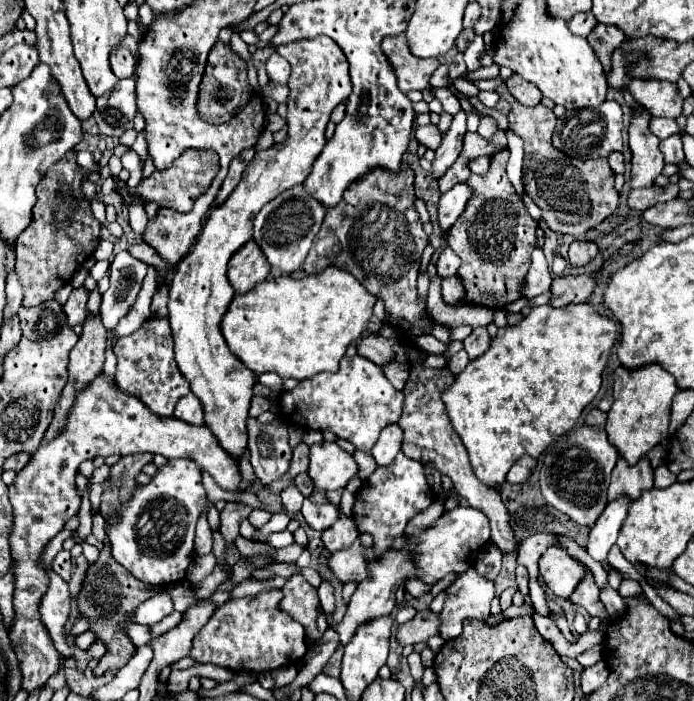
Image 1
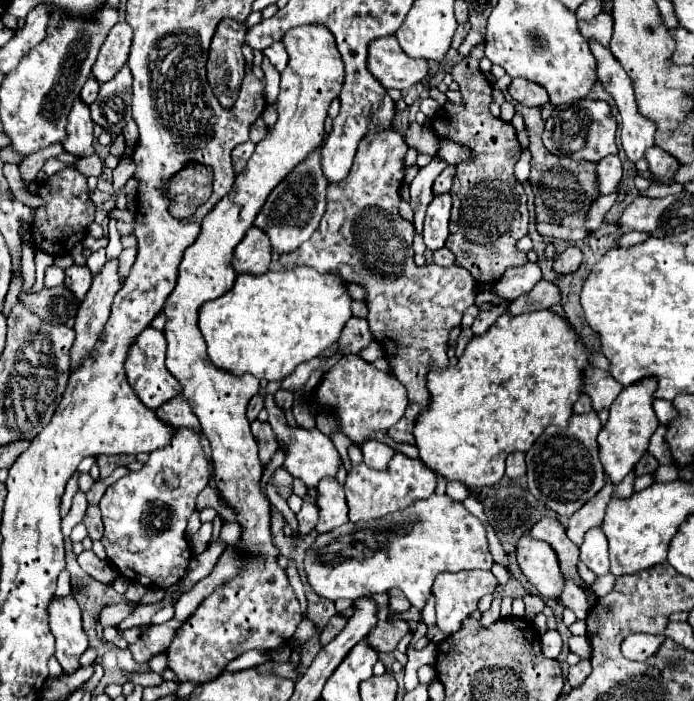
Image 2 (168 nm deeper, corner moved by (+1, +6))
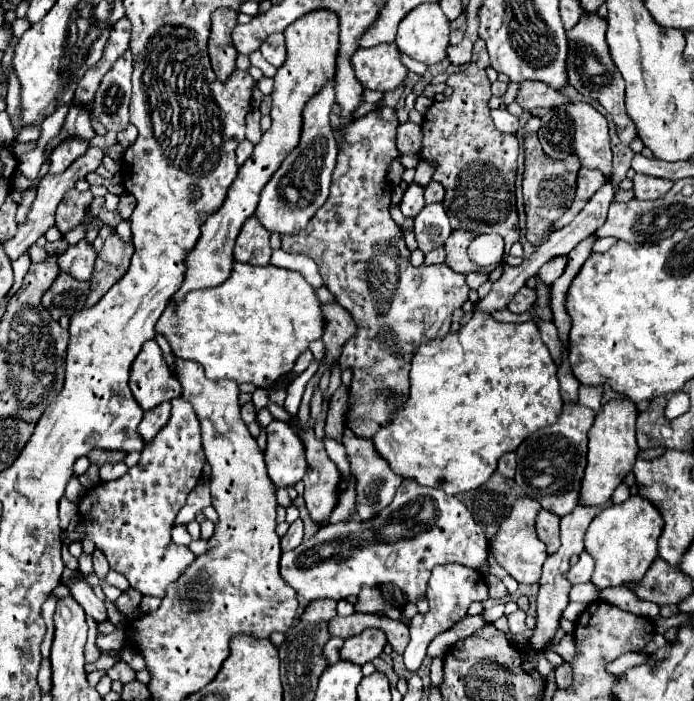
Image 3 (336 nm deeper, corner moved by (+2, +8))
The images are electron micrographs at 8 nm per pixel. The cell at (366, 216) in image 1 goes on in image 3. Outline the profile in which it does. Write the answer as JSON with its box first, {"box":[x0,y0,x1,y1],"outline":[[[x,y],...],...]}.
{"box":[283,105,469,439],"outline":[[[381,105],[365,117],[359,117],[353,123],[347,123],[343,129],[337,129],[335,139],[339,145],[339,157],[337,167],[333,171],[331,193],[301,233],[283,237],[285,251],[307,255],[319,265],[323,283],[333,293],[335,301],[351,313],[357,325],[355,335],[343,345],[337,365],[341,369],[353,371],[349,387],[347,427],[365,439],[371,439],[377,429],[385,427],[391,413],[401,407],[403,401],[409,397],[409,365],[413,353],[417,353],[423,341],[445,337],[449,333],[453,311],[459,309],[469,295],[465,275],[453,273],[445,263],[419,267],[413,267],[409,263],[409,249],[405,247],[403,233],[389,215],[391,191],[385,179],[391,161],[399,157],[395,147],[397,125],[399,121],[395,109]]]}

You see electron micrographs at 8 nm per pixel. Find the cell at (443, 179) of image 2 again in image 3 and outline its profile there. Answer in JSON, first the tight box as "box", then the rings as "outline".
{"box":[425,181,445,203],"outline":[[[431,181],[425,187],[425,203],[441,203],[445,195],[445,189],[441,189],[441,185],[437,185],[437,181]]]}

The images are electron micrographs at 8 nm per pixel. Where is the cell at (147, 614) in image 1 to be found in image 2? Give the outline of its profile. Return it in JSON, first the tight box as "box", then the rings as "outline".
{"box":[98,603,136,627],"outline":[[[116,603],[116,605],[108,605],[106,609],[102,609],[98,623],[102,627],[110,627],[110,625],[118,625],[122,619],[126,619],[128,615],[132,615],[132,611],[136,609],[136,603]]]}

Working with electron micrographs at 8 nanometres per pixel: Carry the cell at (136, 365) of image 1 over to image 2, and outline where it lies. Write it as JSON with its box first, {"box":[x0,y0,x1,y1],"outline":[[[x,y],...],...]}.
{"box":[124,327,182,409],"outline":[[[146,327],[136,337],[136,341],[130,345],[126,361],[124,361],[128,383],[138,393],[138,397],[142,399],[142,403],[148,409],[158,409],[160,405],[164,405],[166,401],[170,401],[172,397],[182,393],[182,387],[180,387],[178,379],[166,369],[164,357],[166,357],[166,337],[164,337],[164,331],[158,331],[154,327]]]}

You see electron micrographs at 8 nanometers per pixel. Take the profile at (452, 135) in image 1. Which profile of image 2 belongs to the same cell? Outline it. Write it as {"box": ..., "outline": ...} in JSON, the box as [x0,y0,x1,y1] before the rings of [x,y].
{"box":[410,155,446,235],"outline":[[[438,155],[432,157],[432,161],[420,169],[420,173],[416,175],[416,179],[410,183],[410,197],[412,197],[412,203],[410,207],[414,209],[414,227],[416,227],[416,233],[422,235],[424,231],[424,217],[426,217],[426,209],[434,197],[434,191],[432,191],[432,183],[434,179],[446,169],[446,161],[440,159]]]}

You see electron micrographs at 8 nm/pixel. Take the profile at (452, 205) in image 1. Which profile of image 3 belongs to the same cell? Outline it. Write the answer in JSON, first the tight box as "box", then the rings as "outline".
{"box":[413,203,451,253],"outline":[[[441,203],[425,205],[423,211],[415,217],[413,233],[415,233],[415,239],[423,253],[441,247],[445,243],[445,239],[451,235],[449,219],[447,219],[443,205]]]}

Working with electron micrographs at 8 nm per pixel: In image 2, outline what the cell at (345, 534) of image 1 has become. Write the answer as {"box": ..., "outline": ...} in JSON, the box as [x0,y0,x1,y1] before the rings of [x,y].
{"box":[316,479,348,533],"outline":[[[322,479],[318,485],[318,499],[320,507],[320,521],[316,531],[326,533],[344,523],[348,523],[348,505],[344,499],[344,489],[338,485],[336,479]]]}

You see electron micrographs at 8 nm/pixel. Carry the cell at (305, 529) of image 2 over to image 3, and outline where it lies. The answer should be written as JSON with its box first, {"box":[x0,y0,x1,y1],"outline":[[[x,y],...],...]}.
{"box":[281,519,303,551],"outline":[[[297,519],[295,523],[291,523],[289,531],[285,533],[285,537],[281,539],[281,551],[293,551],[299,543],[303,541],[303,521]]]}

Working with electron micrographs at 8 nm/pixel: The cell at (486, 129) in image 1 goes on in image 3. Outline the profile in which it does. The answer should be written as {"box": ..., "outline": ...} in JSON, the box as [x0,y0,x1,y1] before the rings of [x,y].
{"box":[491,109,519,133],"outline":[[[495,109],[491,111],[491,117],[495,121],[495,127],[503,133],[517,133],[519,129],[519,123],[517,123],[517,117],[513,117],[509,111],[501,111],[501,109]]]}

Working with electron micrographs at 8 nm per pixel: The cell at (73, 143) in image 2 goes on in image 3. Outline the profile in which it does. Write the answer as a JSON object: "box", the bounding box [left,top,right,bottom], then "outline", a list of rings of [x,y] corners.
{"box":[49,141,87,173],"outline":[[[65,141],[51,153],[51,165],[49,173],[63,173],[77,157],[81,157],[87,151],[87,141]]]}

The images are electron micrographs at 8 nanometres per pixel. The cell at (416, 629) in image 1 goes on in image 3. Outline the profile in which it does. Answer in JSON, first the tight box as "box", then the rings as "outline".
{"box":[339,629,387,665],"outline":[[[365,629],[365,633],[345,639],[339,655],[341,655],[341,661],[363,665],[379,657],[385,645],[387,645],[385,633],[381,633],[379,629]]]}

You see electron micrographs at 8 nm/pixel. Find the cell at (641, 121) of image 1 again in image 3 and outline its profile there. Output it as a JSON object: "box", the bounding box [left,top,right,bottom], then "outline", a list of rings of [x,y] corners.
{"box":[567,11,637,145],"outline":[[[585,11],[583,17],[577,21],[577,25],[567,31],[567,39],[569,39],[567,81],[579,93],[583,93],[585,97],[595,97],[605,107],[605,111],[611,115],[617,127],[617,135],[621,143],[629,145],[637,137],[637,133],[635,133],[635,125],[629,121],[629,115],[625,113],[625,103],[623,103],[625,101],[625,81],[619,69],[615,67],[615,63],[611,61],[609,47],[605,41],[605,31],[607,31],[607,21],[601,19],[597,13],[589,13],[589,11]]]}

